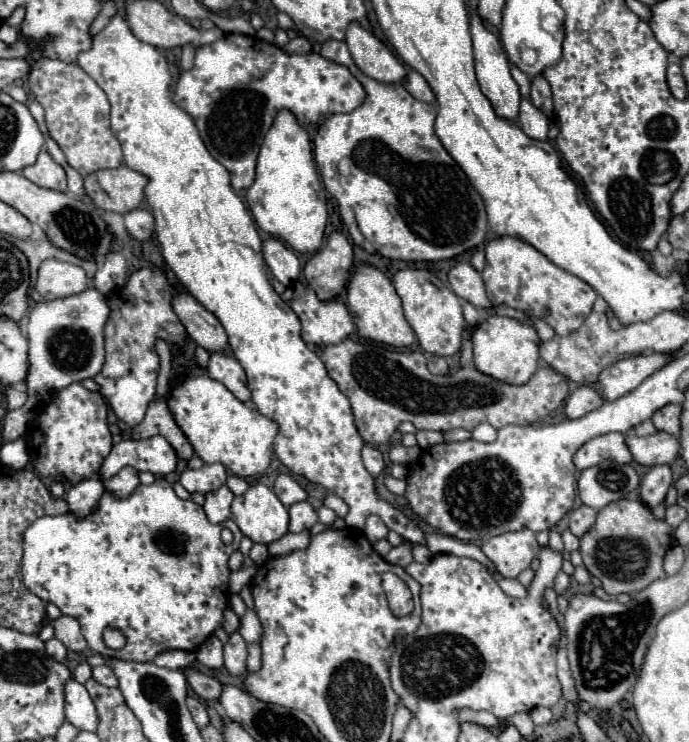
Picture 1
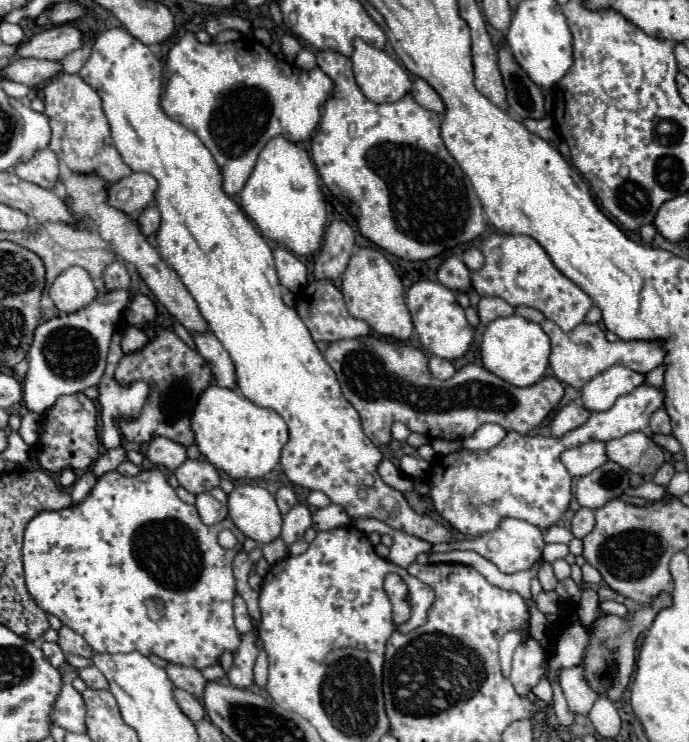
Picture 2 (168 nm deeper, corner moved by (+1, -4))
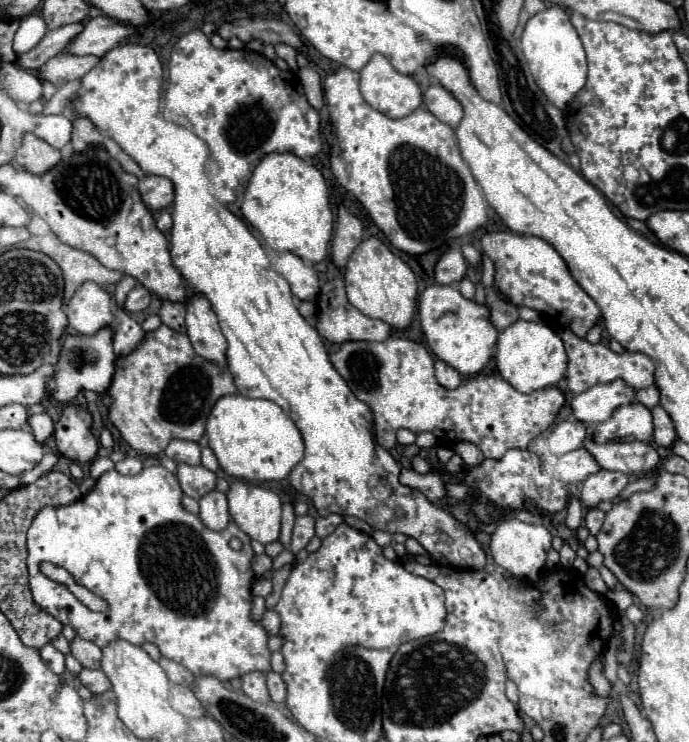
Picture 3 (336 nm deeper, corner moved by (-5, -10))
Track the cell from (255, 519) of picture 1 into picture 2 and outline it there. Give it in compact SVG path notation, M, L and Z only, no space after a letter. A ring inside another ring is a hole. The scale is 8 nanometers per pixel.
M244 483L228 495L228 513L234 525L256 543L272 543L280 537L282 515L276 499L264 487Z

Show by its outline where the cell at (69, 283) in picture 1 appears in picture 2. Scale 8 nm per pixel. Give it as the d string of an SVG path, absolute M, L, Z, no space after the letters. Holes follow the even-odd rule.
M70 267L54 279L52 287L48 289L48 295L60 311L74 313L94 301L96 289L84 269Z

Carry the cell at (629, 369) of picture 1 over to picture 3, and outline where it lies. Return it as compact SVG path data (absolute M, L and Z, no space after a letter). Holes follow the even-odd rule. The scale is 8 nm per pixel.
M616 379L614 383L600 383L580 395L574 395L570 407L572 415L584 425L598 425L606 421L616 407L628 405L632 399L634 389L626 387L622 379Z

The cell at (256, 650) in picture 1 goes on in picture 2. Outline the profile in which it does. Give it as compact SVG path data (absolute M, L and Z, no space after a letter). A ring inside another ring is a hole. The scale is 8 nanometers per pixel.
M260 651L258 659L256 659L256 665L254 665L254 681L256 681L256 685L264 687L266 677L268 677L268 659L266 659L266 653Z

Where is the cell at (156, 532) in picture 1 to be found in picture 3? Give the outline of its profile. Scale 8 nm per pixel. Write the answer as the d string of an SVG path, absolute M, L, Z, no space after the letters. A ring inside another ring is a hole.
M152 465L152 467L144 467L138 475L120 475L118 471L106 471L94 485L92 491L88 491L82 499L70 503L70 505L64 505L64 507L42 507L30 529L28 529L28 575L30 575L30 589L32 589L32 595L34 595L34 601L46 611L50 613L52 617L56 617L60 623L64 625L70 625L76 629L78 637L86 639L86 641L92 641L96 643L98 647L104 647L110 639L126 639L134 645L140 645L144 641L154 641L154 645L158 645L160 653L172 661L178 661L182 663L186 669L190 669L196 677L198 675L214 675L222 681L230 681L234 677L244 677L246 673L252 673L252 671L260 671L260 673L268 673L270 671L270 649L268 649L268 631L262 627L260 621L252 619L252 581L256 579L254 571L252 571L252 557L254 557L254 551L250 547L250 537L234 523L230 521L226 529L222 529L222 533L216 533L212 529L208 529L198 515L192 515L188 511L184 511L182 507L182 489L180 489L180 483L176 479L174 473L170 473L168 469L164 469L162 465ZM232 537L238 537L242 541L242 549L240 551L234 551L230 547L230 539ZM40 563L54 563L58 567L64 567L78 585L86 587L88 591L92 591L94 595L102 597L108 601L108 611L106 613L94 613L90 611L86 605L82 605L66 585L62 583L56 583L52 579L48 579L42 571L40 571Z

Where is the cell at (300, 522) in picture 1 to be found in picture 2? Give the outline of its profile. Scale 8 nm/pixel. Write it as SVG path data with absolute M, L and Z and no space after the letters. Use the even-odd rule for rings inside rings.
M294 505L286 515L284 515L284 525L282 525L282 539L284 543L292 545L294 541L298 541L304 531L312 527L312 513L308 509L308 505Z

